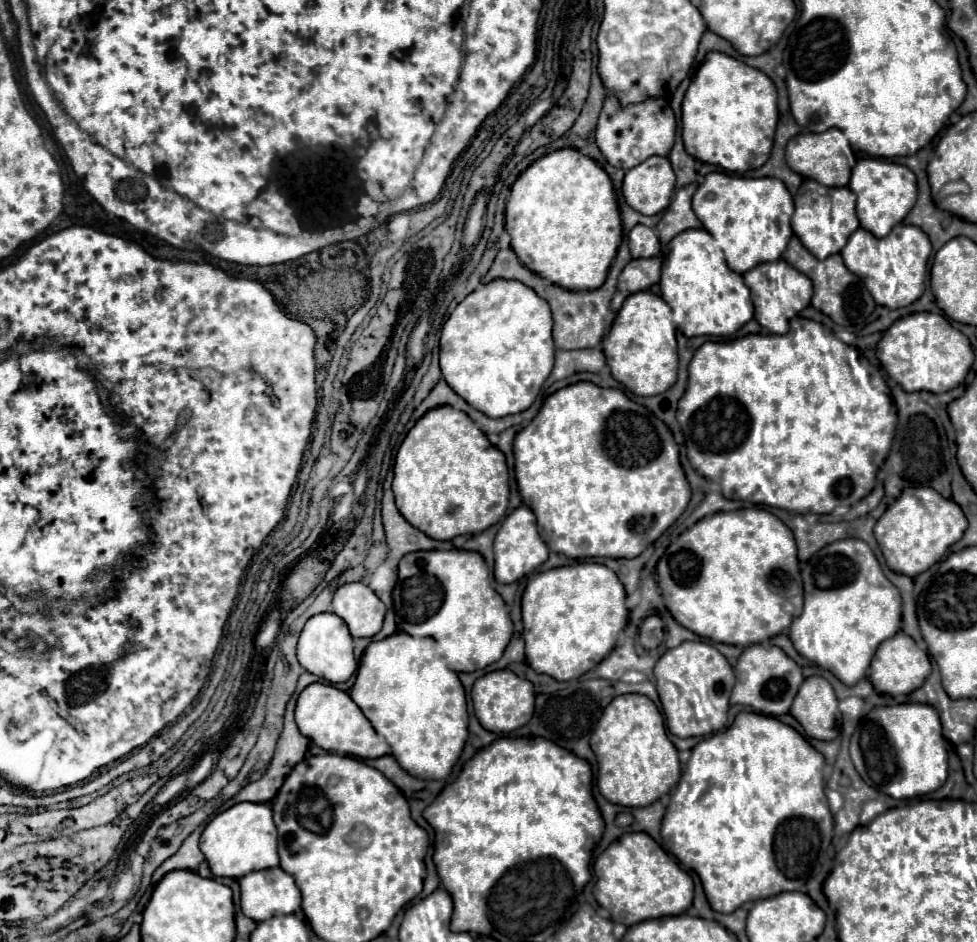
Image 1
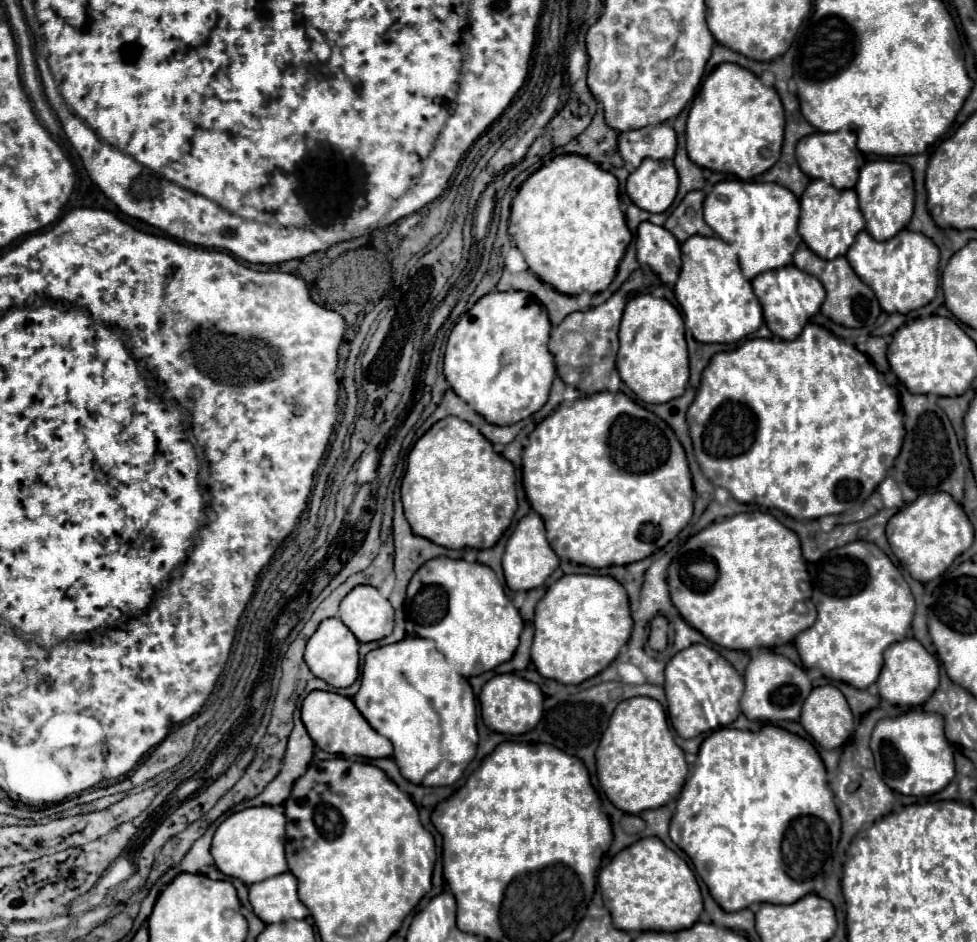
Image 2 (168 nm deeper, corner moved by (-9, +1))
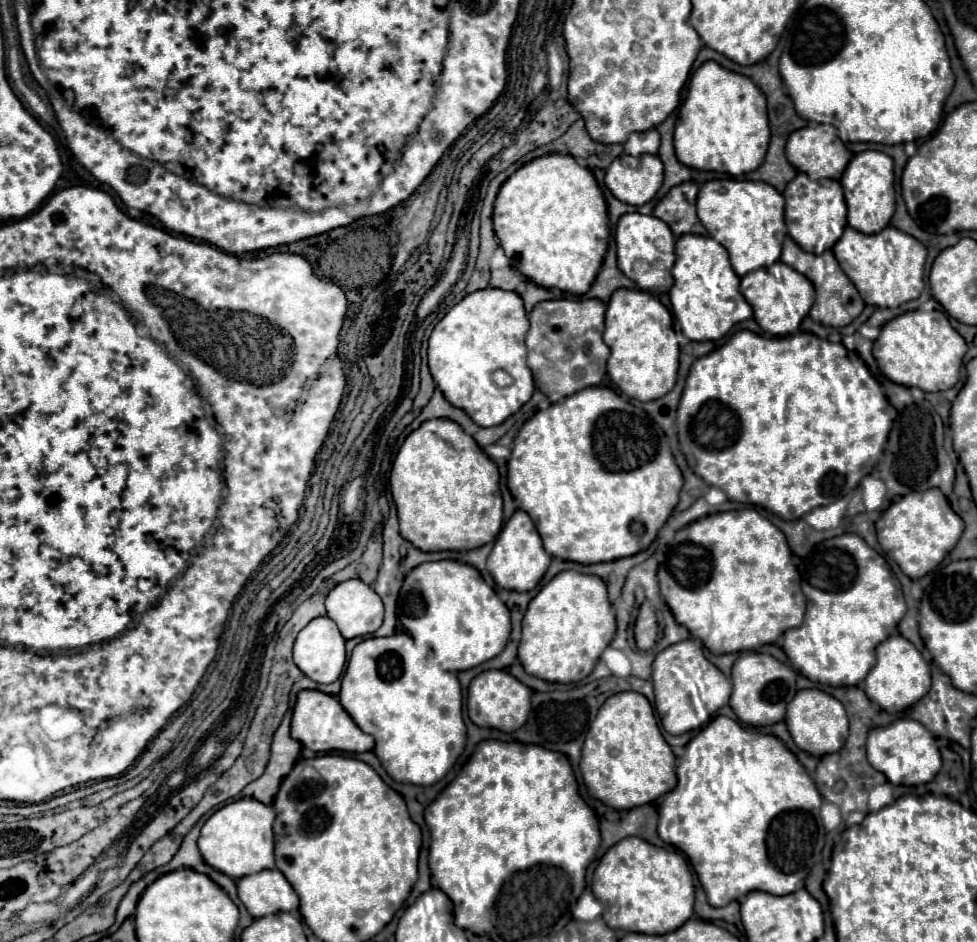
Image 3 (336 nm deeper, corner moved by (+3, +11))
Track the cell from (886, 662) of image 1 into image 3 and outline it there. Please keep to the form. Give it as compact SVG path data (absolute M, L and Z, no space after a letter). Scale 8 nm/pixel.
M892 635L880 647L876 647L876 665L864 679L864 693L880 709L888 713L898 713L914 703L918 703L930 691L930 667L924 661L922 653L902 635Z

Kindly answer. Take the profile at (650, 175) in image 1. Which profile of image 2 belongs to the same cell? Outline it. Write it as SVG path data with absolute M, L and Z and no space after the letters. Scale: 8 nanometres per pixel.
M644 159L626 183L628 197L644 211L664 213L678 193L678 177L672 161Z

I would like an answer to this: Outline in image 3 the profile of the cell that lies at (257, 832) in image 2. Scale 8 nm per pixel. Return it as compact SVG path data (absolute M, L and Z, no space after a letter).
M238 799L234 803L218 809L202 827L198 847L204 861L216 871L240 879L244 875L252 875L264 869L274 867L274 809L256 799Z

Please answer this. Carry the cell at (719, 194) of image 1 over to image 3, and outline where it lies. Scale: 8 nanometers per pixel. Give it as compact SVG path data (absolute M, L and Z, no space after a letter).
M714 179L700 189L696 209L708 235L728 251L730 263L740 277L760 267L770 267L780 259L782 241L786 237L784 197L772 185L760 181Z

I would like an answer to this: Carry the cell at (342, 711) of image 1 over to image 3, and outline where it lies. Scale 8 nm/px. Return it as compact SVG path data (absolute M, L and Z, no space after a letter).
M300 691L294 713L292 713L292 723L290 723L290 735L292 739L300 741L304 747L308 747L314 753L328 753L328 751L344 751L344 753L364 753L372 751L374 739L372 735L362 733L352 717L340 707L338 699L320 691Z

